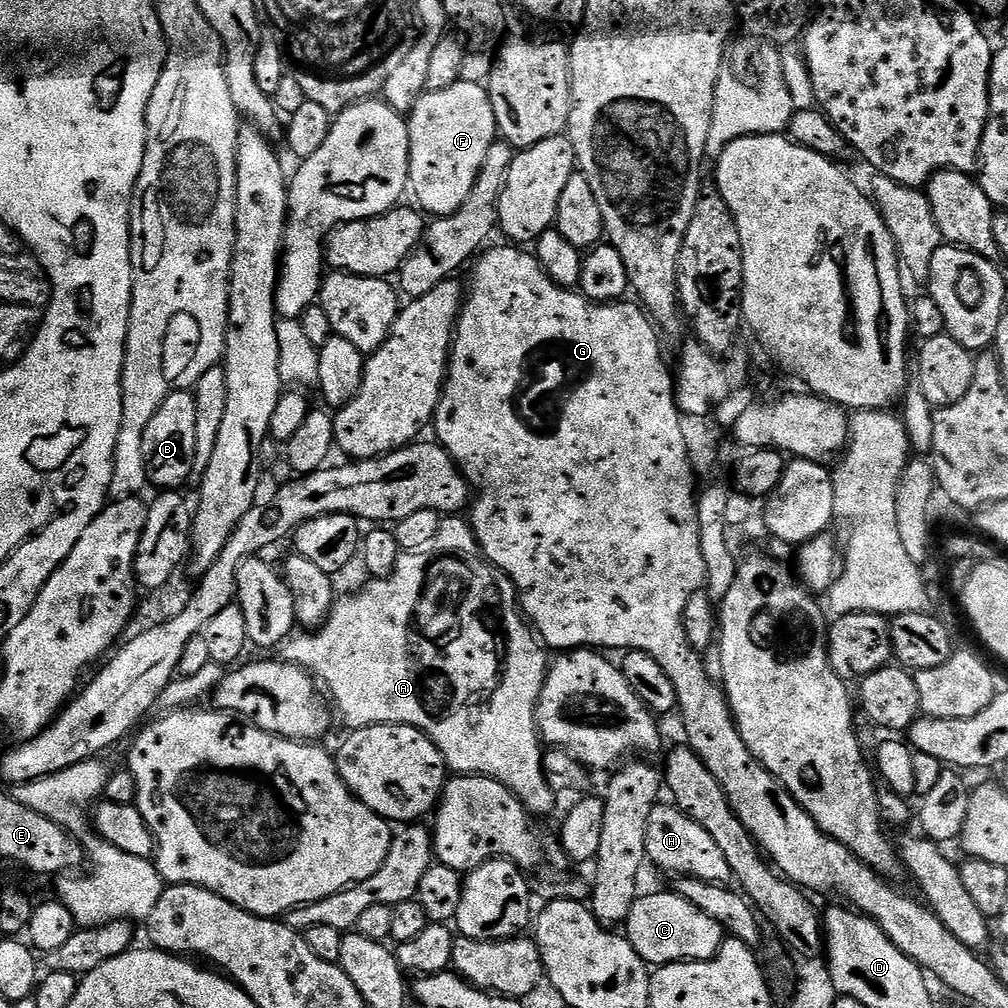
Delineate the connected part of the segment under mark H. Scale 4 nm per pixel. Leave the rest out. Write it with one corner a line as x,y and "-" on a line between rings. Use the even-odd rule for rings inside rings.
657,803
656,809
650,814
650,822
646,824
646,854
648,860
651,863
656,863
664,872
676,872
677,877
693,876
711,884
724,884
731,881
733,875
730,870
730,862
726,862
722,850
718,850
718,842
714,842
714,838
710,838
710,834
706,834
706,830
702,830
702,826
698,826
698,822
691,820
681,808
676,807
675,803
664,803

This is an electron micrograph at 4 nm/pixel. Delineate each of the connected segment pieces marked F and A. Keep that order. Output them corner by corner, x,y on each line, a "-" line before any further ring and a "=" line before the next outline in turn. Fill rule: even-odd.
460,79
446,90
425,91
412,107
407,122
408,183
410,192
416,195
415,203
425,213
432,212
433,217
454,214
470,198
482,162
486,162
490,146
498,140
487,87
=
448,514
444,516
438,530
438,538
431,548
423,552
405,552
396,559
396,568
386,577
372,578
367,581
361,592
348,596
333,607
328,623
311,634
300,634
287,645
287,659
301,668
308,669
317,681
324,680
323,687
330,693
335,711
349,725
349,729
365,728
375,724
409,724
422,730
438,746
442,758
448,763
453,773
465,776
488,776
509,788
524,804
524,808
533,817
544,816
558,800
558,794
547,784
544,777
543,760
545,749
542,747
540,726
536,723
536,707
544,690
544,680
548,677
550,656
545,645
534,635
533,629
526,623
518,607
518,593
512,585
512,579
500,568
484,559
480,543
476,540
471,523
463,515

